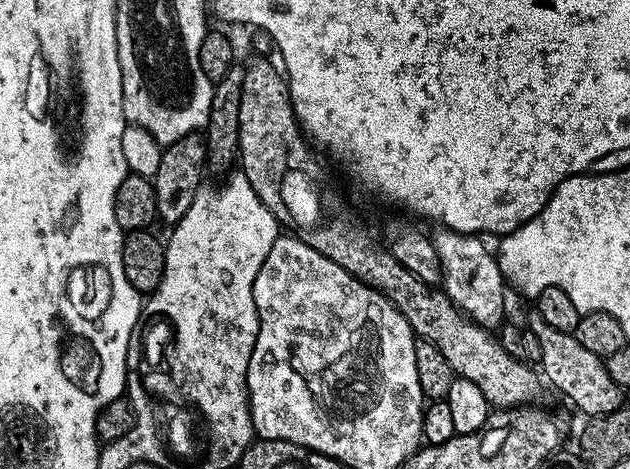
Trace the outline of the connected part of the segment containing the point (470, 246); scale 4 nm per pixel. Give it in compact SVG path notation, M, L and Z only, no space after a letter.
M440 227L439 233L433 236L433 243L439 259L439 267L441 269L441 287L446 292L447 297L453 301L459 309L464 312L476 324L480 324L482 328L495 330L504 323L503 303L507 300L508 289L505 287L503 279L503 271L499 268L499 261L496 253L491 252L482 244L480 237L475 234L465 232L453 232L450 228Z

